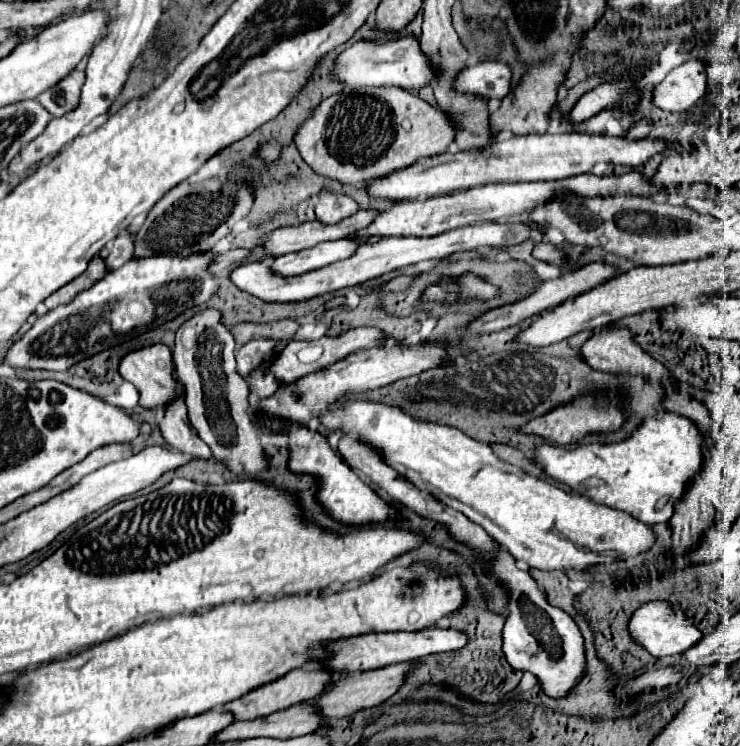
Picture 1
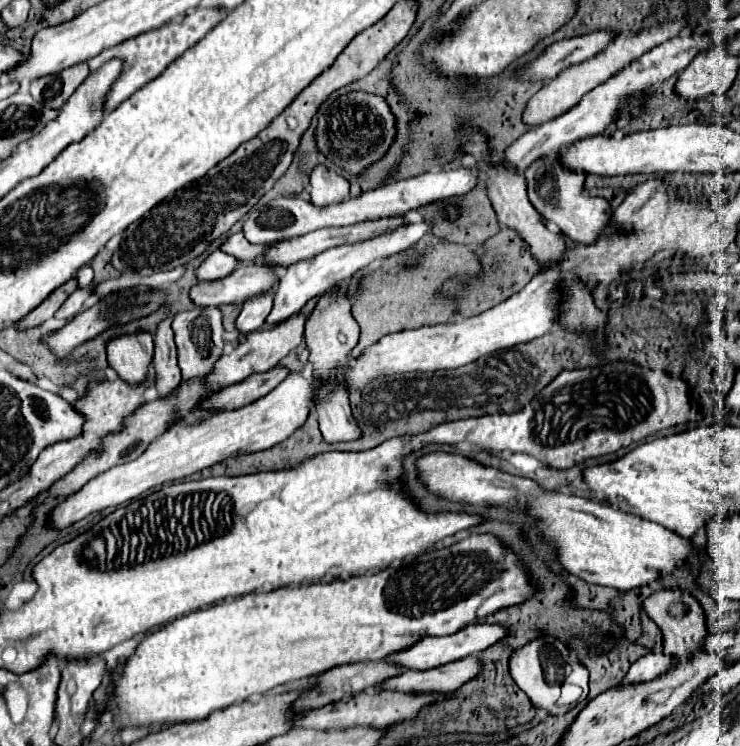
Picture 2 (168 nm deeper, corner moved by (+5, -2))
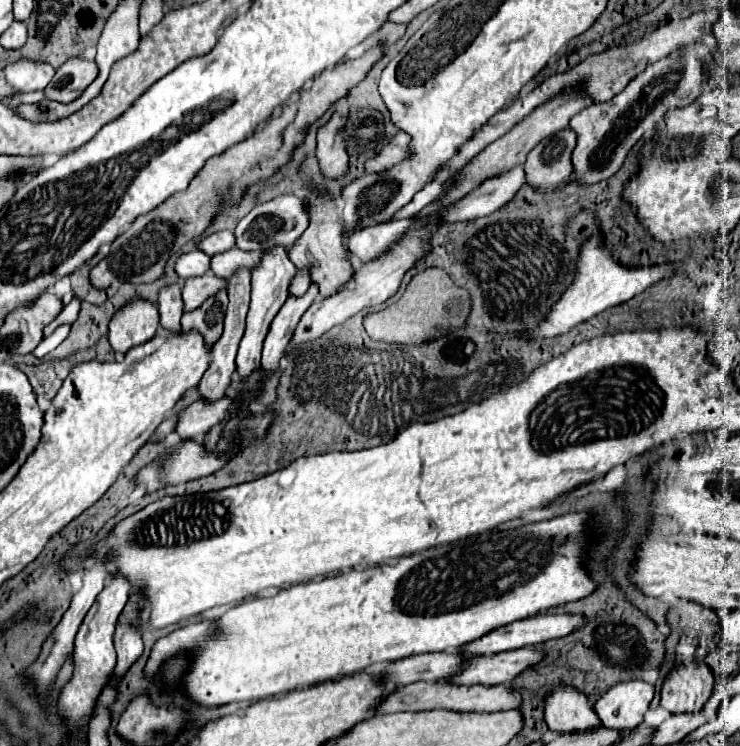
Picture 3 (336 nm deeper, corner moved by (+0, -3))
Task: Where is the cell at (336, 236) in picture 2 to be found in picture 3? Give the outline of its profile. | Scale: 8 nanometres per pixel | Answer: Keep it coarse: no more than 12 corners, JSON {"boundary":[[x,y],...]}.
{"boundary":[[232,248],[212,258],[212,272],[230,278],[242,268],[252,272],[264,252]]}

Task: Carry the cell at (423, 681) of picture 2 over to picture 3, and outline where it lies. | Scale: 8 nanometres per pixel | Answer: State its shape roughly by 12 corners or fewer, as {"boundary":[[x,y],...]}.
{"boundary":[[534,646],[474,656],[452,684],[504,684],[542,660]]}

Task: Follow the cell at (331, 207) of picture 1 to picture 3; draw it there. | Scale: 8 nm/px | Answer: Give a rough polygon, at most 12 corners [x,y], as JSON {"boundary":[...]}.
{"boundary":[[344,116],[318,130],[316,158],[324,178],[348,174]]}

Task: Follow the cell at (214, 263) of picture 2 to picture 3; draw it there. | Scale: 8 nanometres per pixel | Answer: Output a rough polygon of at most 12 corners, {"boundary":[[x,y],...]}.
{"boundary":[[200,250],[182,254],[176,262],[180,278],[210,272],[210,256]]}

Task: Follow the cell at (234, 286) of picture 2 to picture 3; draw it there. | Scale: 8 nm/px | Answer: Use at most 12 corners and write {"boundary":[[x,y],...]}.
{"boundary":[[212,274],[186,280],[184,310],[204,304],[212,292],[226,290],[228,280]]}

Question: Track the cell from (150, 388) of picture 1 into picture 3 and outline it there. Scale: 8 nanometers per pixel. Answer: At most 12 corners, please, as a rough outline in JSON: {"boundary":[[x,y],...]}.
{"boundary":[[132,300],[110,322],[116,354],[152,340],[158,308]]}

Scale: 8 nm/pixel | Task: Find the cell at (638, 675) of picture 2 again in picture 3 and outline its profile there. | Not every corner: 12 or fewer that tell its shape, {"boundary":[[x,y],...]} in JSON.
{"boundary":[[654,684],[612,686],[594,710],[608,728],[632,730],[644,720]]}

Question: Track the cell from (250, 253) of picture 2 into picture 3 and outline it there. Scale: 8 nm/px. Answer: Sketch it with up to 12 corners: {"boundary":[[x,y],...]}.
{"boundary":[[230,230],[216,232],[198,248],[208,256],[234,248],[234,234]]}

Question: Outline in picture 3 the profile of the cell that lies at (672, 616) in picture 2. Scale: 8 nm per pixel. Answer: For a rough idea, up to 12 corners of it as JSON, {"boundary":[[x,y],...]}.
{"boundary":[[706,662],[680,664],[660,704],[672,714],[706,704],[714,674]]}

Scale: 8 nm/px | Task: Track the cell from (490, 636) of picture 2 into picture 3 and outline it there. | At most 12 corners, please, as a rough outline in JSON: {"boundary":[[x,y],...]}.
{"boundary":[[538,614],[496,628],[460,652],[492,656],[566,636],[582,616]]}

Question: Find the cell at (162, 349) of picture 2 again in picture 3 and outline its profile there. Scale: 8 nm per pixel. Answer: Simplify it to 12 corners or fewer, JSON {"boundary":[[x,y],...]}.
{"boundary":[[182,286],[160,290],[160,326],[180,332],[184,314]]}

